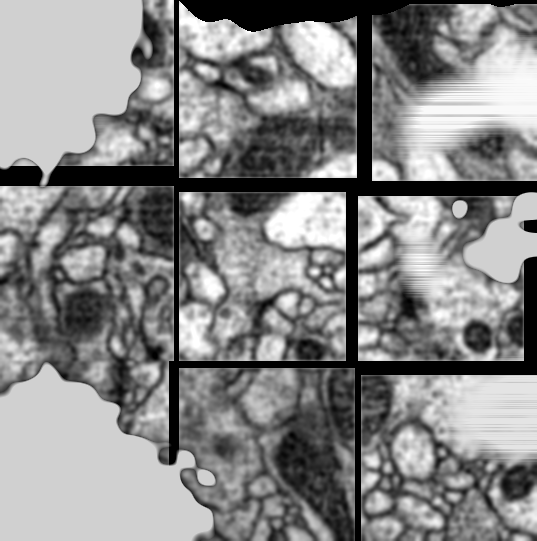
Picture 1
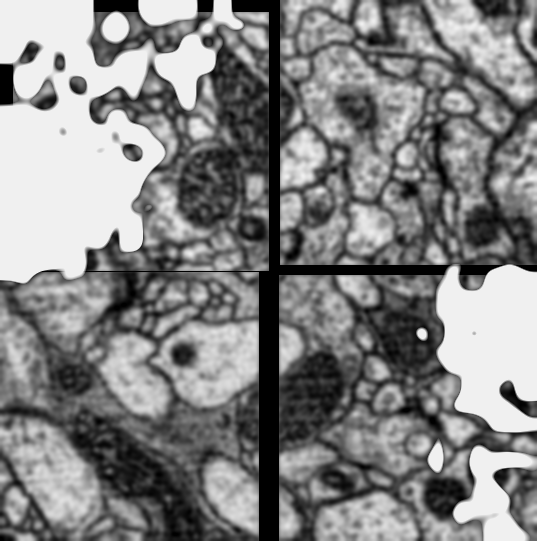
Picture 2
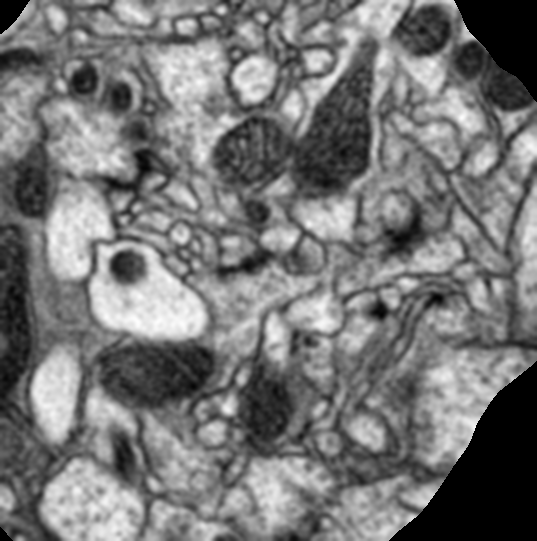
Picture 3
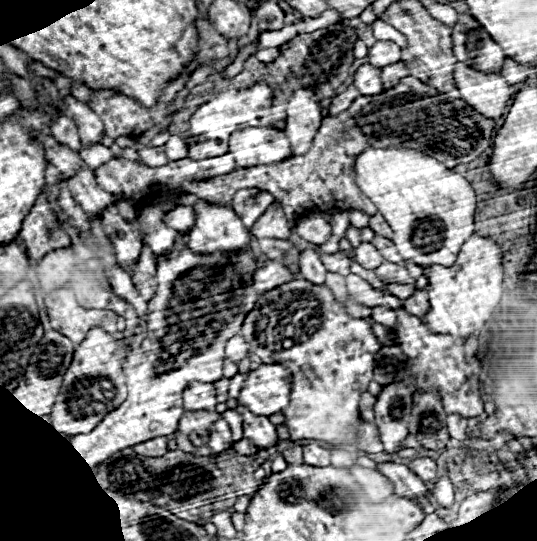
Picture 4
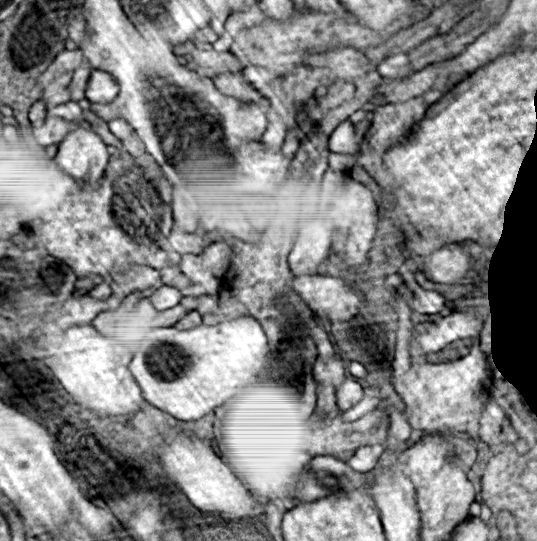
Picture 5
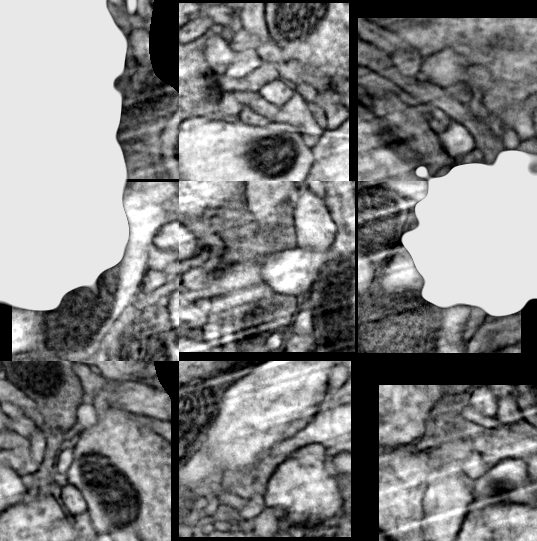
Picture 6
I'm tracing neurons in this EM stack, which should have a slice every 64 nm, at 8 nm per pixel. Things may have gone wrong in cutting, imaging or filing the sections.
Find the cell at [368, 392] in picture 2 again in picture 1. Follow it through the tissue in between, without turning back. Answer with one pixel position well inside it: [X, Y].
[212, 167]

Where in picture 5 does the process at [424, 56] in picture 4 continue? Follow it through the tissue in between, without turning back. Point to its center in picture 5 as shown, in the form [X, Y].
[324, 434]

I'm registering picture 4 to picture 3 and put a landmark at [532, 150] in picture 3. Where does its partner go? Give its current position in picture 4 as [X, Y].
[7, 261]

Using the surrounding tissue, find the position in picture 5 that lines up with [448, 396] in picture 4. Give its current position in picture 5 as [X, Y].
[6, 316]

